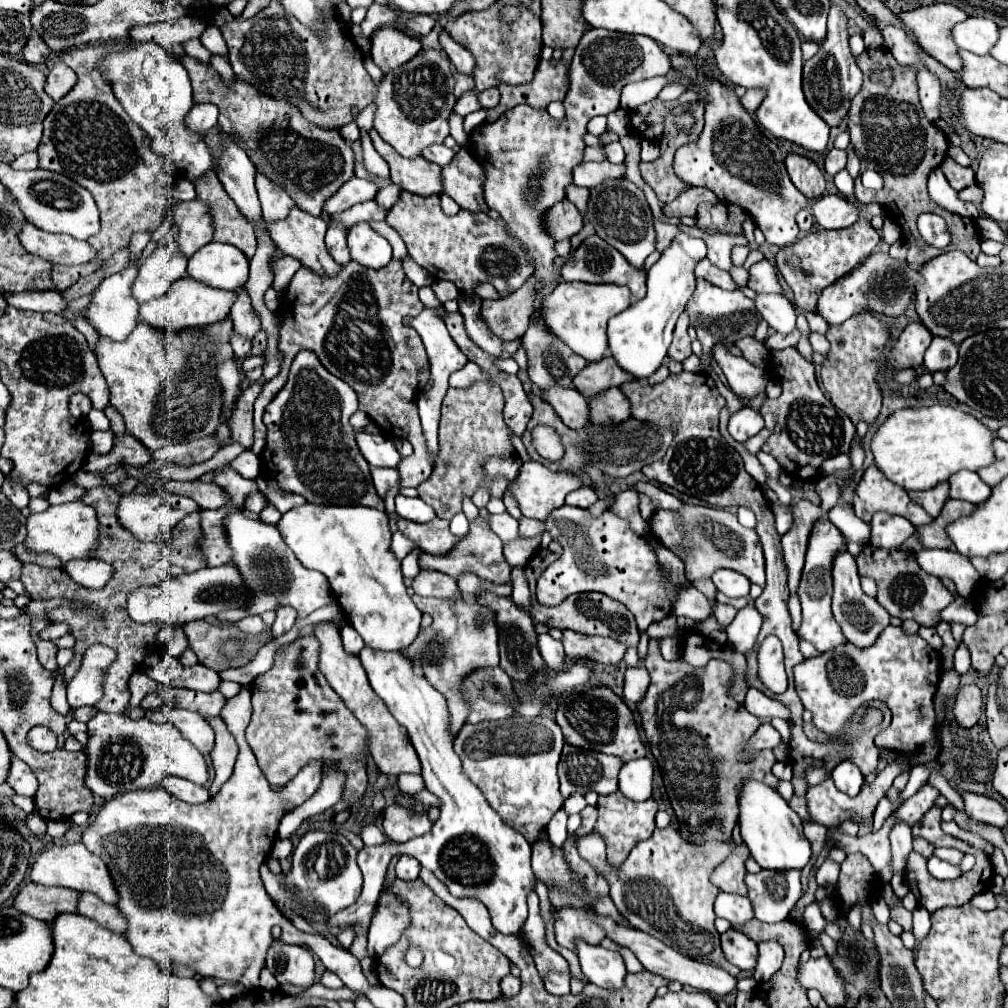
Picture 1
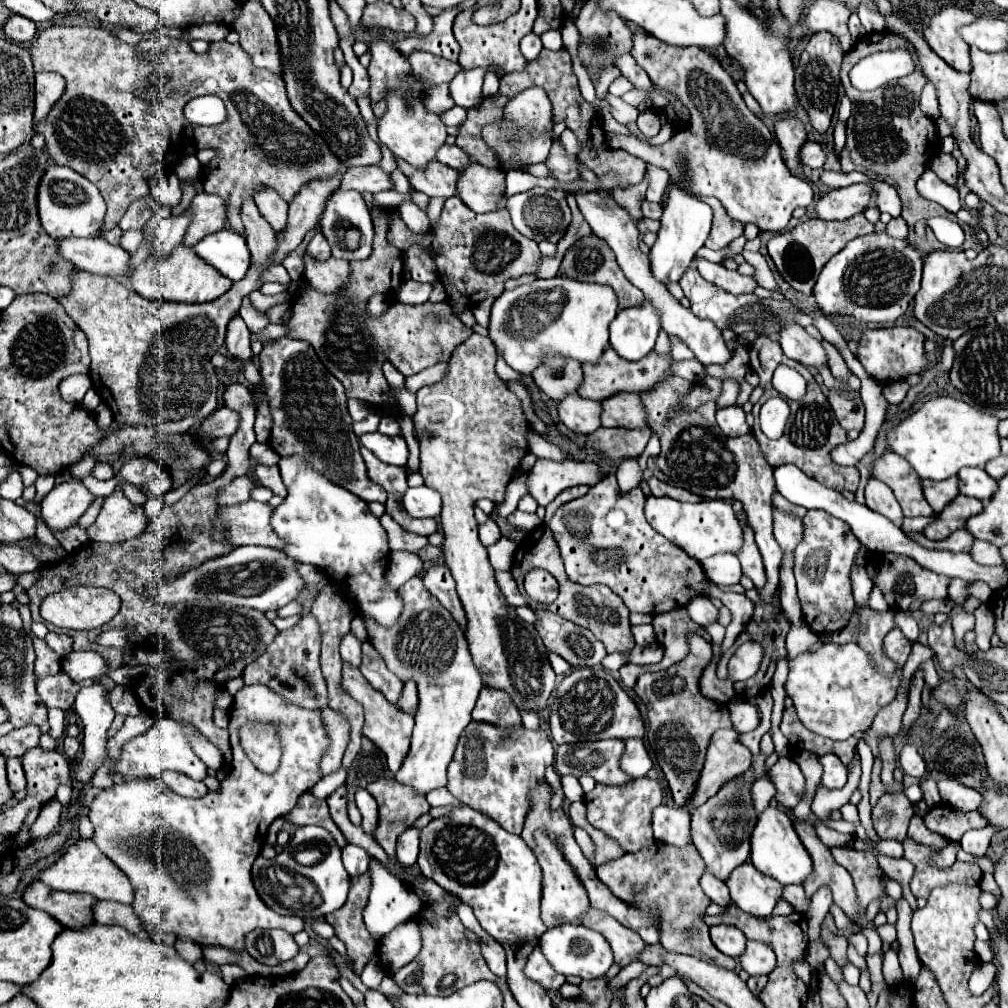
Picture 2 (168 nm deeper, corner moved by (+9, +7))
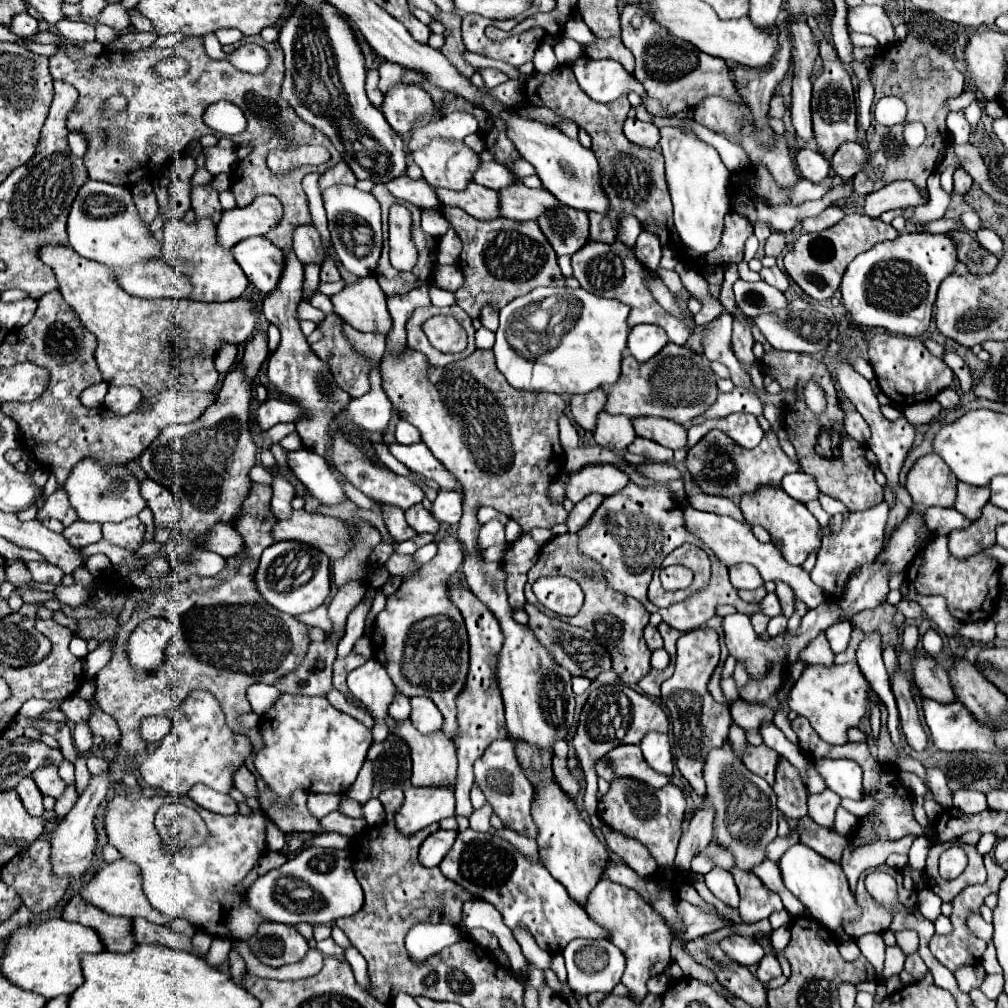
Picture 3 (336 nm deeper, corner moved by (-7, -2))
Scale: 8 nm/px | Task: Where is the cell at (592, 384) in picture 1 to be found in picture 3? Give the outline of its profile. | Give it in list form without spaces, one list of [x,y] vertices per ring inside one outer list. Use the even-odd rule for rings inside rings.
[[[672,342],[644,364],[638,364],[632,356],[624,356],[618,382],[602,386],[602,390],[608,394],[604,410],[610,414],[624,414],[628,418],[662,416],[678,424],[686,424],[702,416],[718,396],[716,376],[710,370],[710,362],[702,354]]]

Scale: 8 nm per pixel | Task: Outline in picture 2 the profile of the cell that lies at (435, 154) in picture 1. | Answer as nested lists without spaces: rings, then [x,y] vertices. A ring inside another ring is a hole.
[[[444,145],[444,147],[440,149],[440,153],[438,153],[438,161],[444,163],[444,165],[454,167],[454,169],[458,169],[458,171],[462,171],[466,165],[472,163],[470,155],[468,155],[466,151],[462,151],[460,147],[456,147],[456,145]]]

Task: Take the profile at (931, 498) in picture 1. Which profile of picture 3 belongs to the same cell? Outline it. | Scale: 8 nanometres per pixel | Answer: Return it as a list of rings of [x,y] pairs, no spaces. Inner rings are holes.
[[[958,484],[956,492],[956,502],[954,508],[964,514],[968,520],[976,520],[980,516],[982,506],[988,502],[990,490],[988,488],[978,488],[978,486],[968,486],[968,484]]]

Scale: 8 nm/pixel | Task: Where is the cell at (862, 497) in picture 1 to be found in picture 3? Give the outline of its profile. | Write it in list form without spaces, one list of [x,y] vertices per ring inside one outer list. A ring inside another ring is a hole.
[[[926,454],[910,468],[904,488],[918,508],[950,508],[956,498],[956,484],[958,480],[948,472],[948,466],[936,454]]]

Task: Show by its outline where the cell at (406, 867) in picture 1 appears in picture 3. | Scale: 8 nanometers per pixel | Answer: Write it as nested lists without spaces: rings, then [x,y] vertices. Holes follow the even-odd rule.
[[[438,830],[430,834],[422,846],[420,846],[420,864],[426,868],[434,868],[440,864],[440,860],[446,856],[446,852],[452,848],[456,838],[456,830]]]

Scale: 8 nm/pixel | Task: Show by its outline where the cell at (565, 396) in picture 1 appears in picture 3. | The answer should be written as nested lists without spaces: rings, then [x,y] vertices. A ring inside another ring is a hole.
[[[600,412],[596,418],[596,430],[592,432],[594,440],[614,452],[622,452],[632,444],[636,432],[632,428],[632,420],[628,416],[612,416],[608,412]]]

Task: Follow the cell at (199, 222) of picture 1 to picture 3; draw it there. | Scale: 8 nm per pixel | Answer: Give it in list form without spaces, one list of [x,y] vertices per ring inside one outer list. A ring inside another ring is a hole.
[[[262,194],[244,208],[232,208],[222,212],[222,218],[216,226],[218,244],[224,248],[232,248],[244,238],[264,236],[270,228],[274,228],[280,222],[280,218],[282,206],[278,198]]]

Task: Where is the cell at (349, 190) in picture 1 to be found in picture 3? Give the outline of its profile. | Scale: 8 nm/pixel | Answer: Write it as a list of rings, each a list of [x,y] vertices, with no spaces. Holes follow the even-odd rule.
[[[406,174],[392,180],[392,182],[388,182],[386,188],[394,198],[406,200],[406,202],[418,206],[418,208],[434,208],[434,206],[440,204],[434,190],[432,190],[432,186],[428,186],[428,182],[412,180]]]

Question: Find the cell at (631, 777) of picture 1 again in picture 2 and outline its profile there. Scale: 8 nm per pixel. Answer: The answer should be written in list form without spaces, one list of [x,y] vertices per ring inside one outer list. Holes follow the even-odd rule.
[[[628,739],[626,741],[622,769],[628,771],[628,775],[632,775],[634,779],[646,777],[646,773],[652,769],[652,759],[648,757],[648,751],[646,751],[642,739]]]

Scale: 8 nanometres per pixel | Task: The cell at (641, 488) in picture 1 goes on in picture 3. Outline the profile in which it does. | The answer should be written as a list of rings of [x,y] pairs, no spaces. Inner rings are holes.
[[[694,494],[688,496],[688,504],[696,510],[702,512],[714,512],[714,514],[726,514],[732,516],[736,520],[744,520],[740,508],[736,502],[732,502],[730,498],[720,498],[720,496],[706,496],[706,494]]]

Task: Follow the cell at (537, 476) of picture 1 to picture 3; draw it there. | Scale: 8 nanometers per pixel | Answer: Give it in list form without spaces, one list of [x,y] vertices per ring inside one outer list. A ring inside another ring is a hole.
[[[588,464],[580,472],[570,474],[566,480],[566,498],[572,504],[580,502],[584,496],[598,492],[604,496],[620,492],[628,484],[628,476],[614,468],[612,464]]]

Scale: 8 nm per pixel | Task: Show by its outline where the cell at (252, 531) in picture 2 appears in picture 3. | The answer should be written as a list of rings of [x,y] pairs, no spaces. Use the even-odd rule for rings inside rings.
[[[292,510],[290,518],[278,520],[272,526],[272,538],[274,542],[304,542],[324,552],[330,560],[342,558],[346,554],[344,542],[348,540],[344,522],[324,514],[310,514],[306,510]]]

